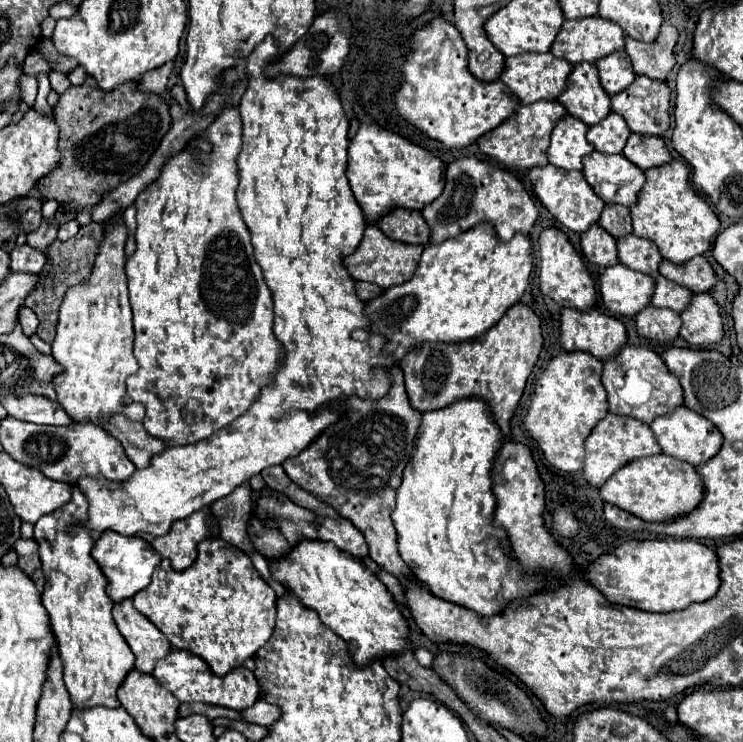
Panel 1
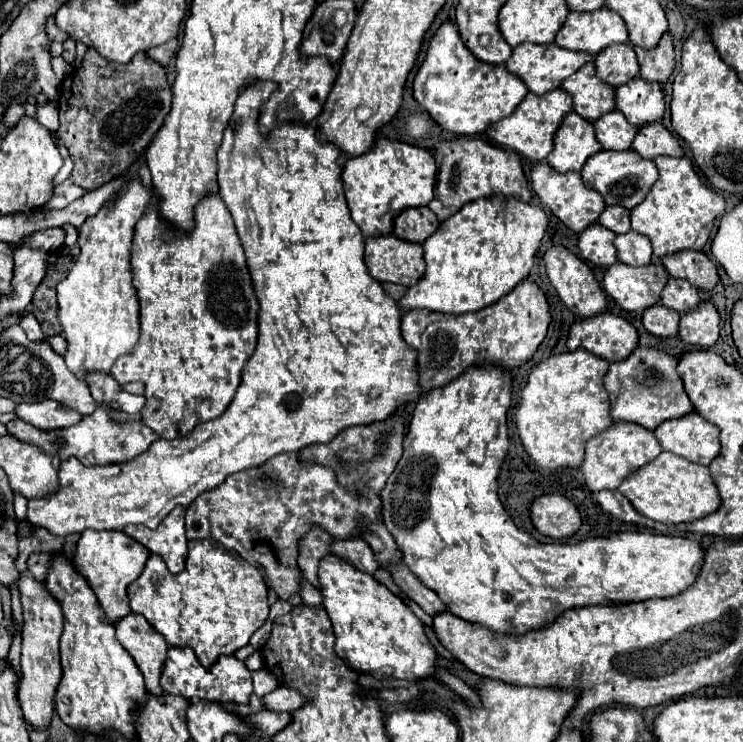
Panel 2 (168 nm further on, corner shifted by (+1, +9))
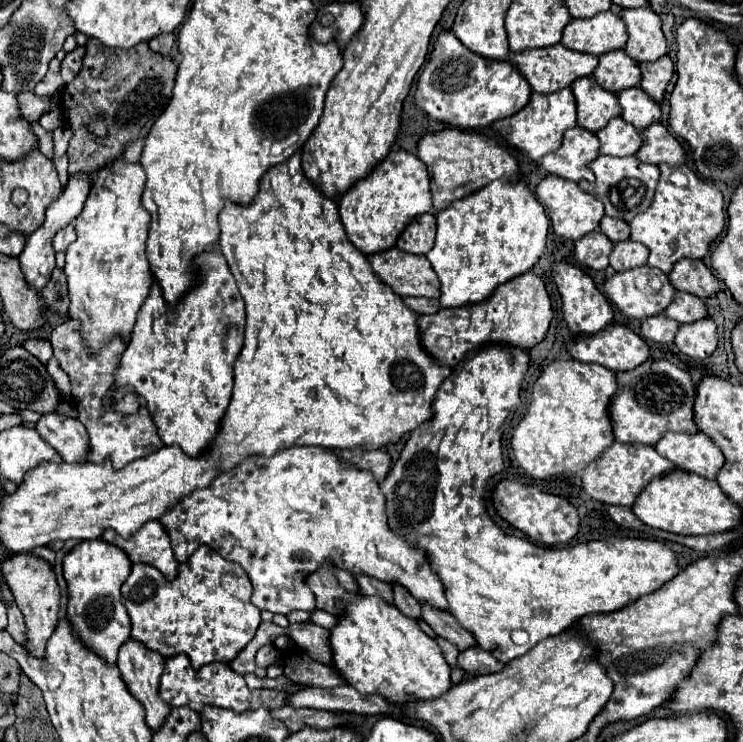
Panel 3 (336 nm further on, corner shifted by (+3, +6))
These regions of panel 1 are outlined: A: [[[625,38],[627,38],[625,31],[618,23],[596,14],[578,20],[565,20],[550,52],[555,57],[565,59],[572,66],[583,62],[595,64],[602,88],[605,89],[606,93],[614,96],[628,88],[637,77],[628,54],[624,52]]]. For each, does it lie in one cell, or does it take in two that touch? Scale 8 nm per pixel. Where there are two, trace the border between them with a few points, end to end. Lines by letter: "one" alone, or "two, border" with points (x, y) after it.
A: two, border (623, 51), (615, 50), (610, 52), (602, 56), (595, 64)

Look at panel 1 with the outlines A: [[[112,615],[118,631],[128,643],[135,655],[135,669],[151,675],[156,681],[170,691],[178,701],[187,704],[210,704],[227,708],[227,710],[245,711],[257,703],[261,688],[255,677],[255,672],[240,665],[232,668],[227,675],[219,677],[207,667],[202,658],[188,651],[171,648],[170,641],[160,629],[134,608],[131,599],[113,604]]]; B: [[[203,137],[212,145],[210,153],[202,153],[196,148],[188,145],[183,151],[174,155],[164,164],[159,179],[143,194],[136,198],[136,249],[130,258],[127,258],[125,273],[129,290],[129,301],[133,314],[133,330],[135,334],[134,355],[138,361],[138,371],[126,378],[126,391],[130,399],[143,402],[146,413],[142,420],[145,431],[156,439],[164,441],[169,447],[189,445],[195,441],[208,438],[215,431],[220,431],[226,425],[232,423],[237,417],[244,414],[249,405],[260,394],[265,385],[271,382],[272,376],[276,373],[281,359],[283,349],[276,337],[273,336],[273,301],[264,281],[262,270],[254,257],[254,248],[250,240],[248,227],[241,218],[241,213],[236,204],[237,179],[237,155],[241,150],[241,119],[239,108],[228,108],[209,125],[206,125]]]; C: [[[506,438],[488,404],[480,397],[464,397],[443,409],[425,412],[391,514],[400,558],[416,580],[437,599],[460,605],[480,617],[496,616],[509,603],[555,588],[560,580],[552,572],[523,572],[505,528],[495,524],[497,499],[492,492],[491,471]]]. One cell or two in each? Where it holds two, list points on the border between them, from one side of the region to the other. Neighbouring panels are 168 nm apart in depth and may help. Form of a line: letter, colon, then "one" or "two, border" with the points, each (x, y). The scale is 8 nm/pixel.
A: two, border (172, 649), (154, 665), (152, 673)
B: one
C: one

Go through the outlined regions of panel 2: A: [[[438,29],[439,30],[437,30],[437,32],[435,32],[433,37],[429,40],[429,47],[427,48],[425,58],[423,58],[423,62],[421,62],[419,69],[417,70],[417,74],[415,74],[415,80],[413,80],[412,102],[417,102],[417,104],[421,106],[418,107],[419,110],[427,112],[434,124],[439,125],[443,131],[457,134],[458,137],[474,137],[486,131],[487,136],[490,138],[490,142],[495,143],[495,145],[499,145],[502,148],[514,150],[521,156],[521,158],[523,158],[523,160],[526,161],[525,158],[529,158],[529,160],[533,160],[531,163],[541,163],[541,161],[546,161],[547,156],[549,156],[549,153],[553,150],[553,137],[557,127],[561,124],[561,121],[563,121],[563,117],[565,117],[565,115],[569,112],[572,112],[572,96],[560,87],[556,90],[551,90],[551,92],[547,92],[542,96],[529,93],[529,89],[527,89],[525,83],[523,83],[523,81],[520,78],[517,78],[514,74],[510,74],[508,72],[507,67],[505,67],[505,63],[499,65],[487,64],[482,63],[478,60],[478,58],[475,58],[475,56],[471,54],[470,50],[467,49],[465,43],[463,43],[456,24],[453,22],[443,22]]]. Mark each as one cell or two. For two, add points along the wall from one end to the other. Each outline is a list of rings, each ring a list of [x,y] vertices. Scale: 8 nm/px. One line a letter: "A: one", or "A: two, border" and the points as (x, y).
A: two, border (528, 92), (510, 114), (491, 123), (486, 130)

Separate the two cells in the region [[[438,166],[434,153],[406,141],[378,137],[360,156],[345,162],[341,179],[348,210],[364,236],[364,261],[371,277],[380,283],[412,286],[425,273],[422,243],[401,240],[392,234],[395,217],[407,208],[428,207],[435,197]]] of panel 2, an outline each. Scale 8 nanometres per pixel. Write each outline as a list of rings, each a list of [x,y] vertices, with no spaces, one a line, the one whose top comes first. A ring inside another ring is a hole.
[[[378,137],[364,154],[350,157],[341,179],[351,218],[364,239],[392,233],[395,217],[402,210],[428,207],[435,197],[437,174],[434,153],[406,141]]]
[[[394,234],[371,236],[364,239],[364,261],[371,277],[380,283],[412,286],[425,273],[422,243],[412,243]]]

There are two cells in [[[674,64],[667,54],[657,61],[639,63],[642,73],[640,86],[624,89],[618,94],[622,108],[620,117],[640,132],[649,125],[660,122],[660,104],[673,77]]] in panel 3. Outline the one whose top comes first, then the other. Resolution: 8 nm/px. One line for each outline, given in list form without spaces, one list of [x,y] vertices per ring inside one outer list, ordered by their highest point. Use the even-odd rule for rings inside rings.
[[[667,54],[657,61],[639,63],[642,73],[641,89],[659,104],[663,102],[665,89],[667,89],[669,81],[673,77],[674,64]]]
[[[641,86],[624,89],[618,94],[618,100],[622,108],[620,117],[640,132],[649,125],[660,122],[662,117],[660,104],[649,97]]]

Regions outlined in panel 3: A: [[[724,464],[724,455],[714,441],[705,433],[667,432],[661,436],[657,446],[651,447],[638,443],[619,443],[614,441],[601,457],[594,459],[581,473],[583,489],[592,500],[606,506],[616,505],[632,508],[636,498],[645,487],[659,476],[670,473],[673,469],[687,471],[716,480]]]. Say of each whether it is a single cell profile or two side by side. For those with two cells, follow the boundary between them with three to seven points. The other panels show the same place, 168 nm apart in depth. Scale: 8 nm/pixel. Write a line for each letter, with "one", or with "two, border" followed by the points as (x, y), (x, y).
A: two, border (655, 447), (664, 456), (675, 467)

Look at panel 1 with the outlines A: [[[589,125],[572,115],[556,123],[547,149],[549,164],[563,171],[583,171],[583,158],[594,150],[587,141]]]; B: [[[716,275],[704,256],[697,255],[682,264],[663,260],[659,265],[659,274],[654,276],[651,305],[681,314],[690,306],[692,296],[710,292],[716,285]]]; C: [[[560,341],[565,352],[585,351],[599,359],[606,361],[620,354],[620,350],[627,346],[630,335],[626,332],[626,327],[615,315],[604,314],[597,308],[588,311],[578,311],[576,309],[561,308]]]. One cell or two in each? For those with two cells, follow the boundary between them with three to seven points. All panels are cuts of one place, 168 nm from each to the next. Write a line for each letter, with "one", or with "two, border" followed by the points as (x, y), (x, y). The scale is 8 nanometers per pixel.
A: one
B: two, border (659, 274), (678, 282), (695, 293)
C: one

